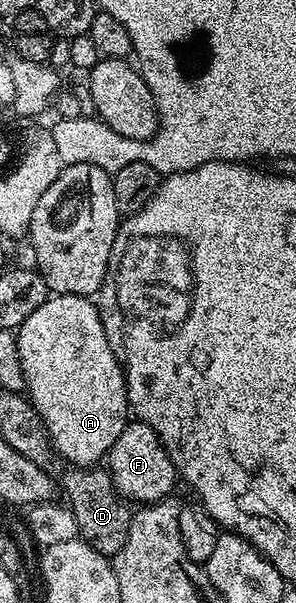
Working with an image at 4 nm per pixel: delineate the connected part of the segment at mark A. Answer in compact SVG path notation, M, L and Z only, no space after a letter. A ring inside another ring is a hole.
M66 293L53 295L36 307L33 314L27 315L16 334L27 396L52 440L52 448L58 454L61 452L70 466L96 466L100 462L97 460L100 457L102 460L115 439L119 439L131 417L125 372L117 361L115 351L111 351L107 331L101 322L101 312L90 298Z

